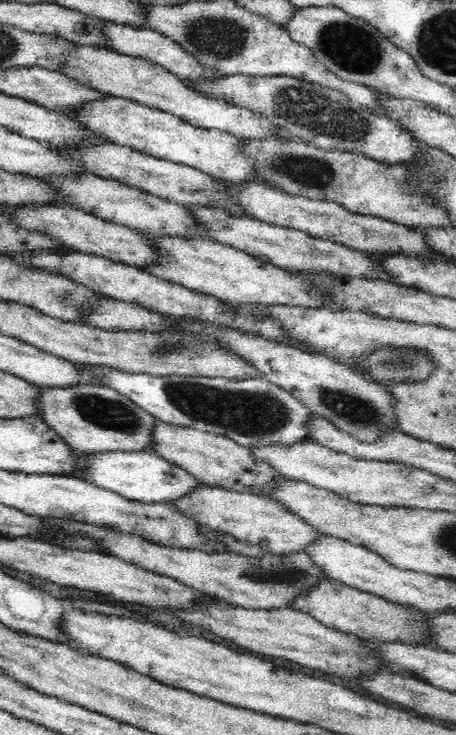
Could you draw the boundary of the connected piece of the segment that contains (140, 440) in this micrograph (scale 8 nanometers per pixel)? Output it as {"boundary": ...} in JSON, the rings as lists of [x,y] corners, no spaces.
{"boundary":[[[95,384],[38,387],[36,417],[49,426],[74,451],[80,452],[136,452],[149,450],[151,424],[154,417],[112,389]]]}

